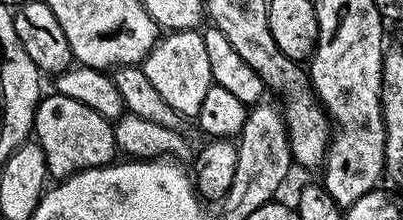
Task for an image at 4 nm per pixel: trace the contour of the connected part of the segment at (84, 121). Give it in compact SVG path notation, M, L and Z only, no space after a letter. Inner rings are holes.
M57 91L47 92L39 100L34 112L32 137L44 151L44 159L50 167L74 165L70 167L101 169L119 156L112 122L100 115L100 111L92 111L92 107L84 107L84 103L68 99L68 95L60 95Z

